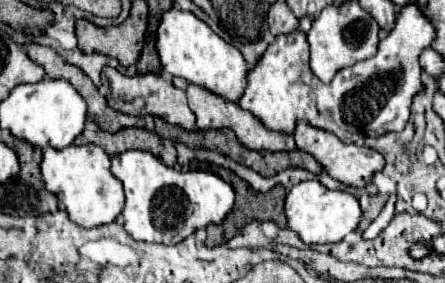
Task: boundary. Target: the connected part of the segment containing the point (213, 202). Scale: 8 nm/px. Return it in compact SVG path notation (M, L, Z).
M129 149L111 159L111 173L125 187L123 227L137 241L175 245L199 227L221 223L233 209L235 191L219 175L205 169L181 171L167 167L149 151Z

